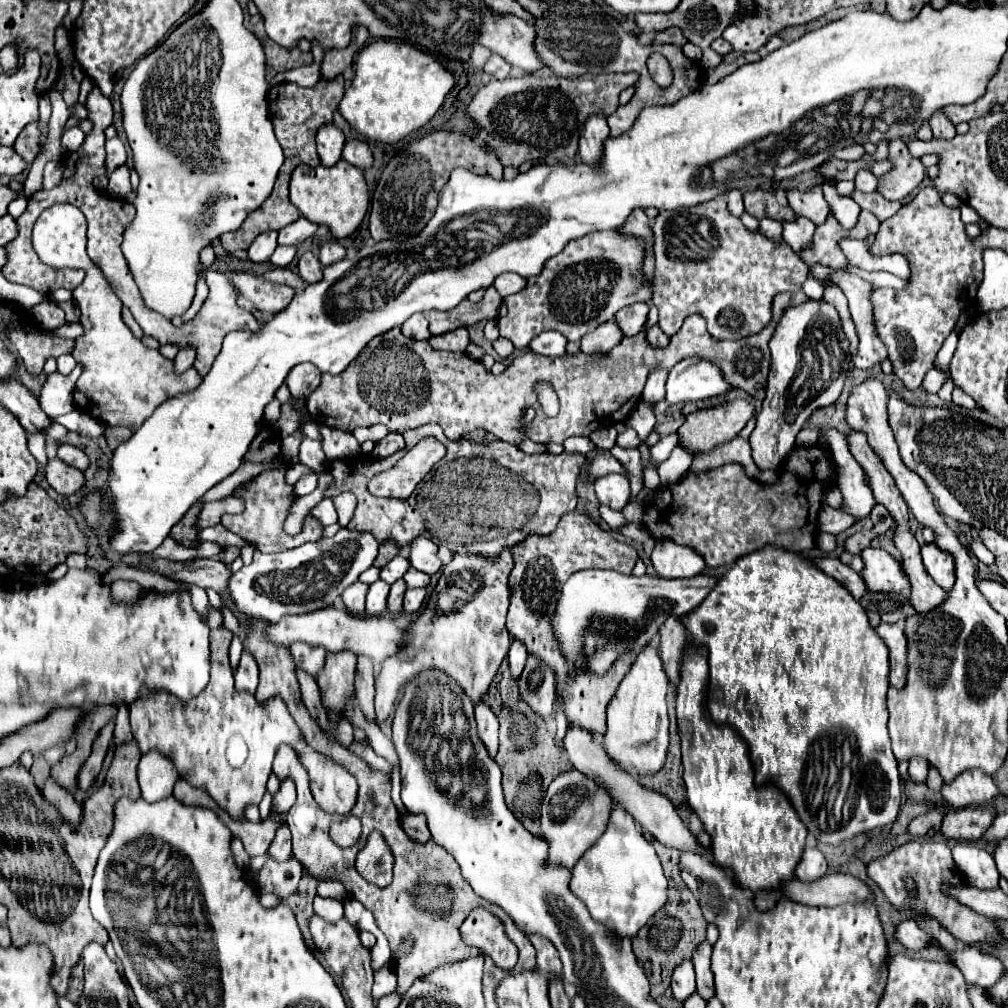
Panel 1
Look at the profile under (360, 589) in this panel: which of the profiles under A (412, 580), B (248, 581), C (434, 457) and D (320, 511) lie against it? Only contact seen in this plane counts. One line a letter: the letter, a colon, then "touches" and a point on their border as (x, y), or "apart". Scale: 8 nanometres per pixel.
A: apart
B: touches (346, 588)
C: apart
D: apart

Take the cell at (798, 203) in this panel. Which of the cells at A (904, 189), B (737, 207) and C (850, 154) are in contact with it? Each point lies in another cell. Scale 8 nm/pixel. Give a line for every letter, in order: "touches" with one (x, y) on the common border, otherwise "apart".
A: apart
B: apart
C: apart

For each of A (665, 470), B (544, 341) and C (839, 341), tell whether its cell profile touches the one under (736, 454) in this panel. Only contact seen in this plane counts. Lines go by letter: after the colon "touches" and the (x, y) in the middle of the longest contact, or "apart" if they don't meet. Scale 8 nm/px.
A: touches (691, 461)
B: apart
C: touches (752, 457)

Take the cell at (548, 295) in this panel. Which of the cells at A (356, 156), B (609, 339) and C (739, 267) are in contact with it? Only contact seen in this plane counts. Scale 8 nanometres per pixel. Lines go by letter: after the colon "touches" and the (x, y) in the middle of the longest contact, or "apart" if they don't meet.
A: apart
B: touches (595, 328)
C: touches (651, 292)

